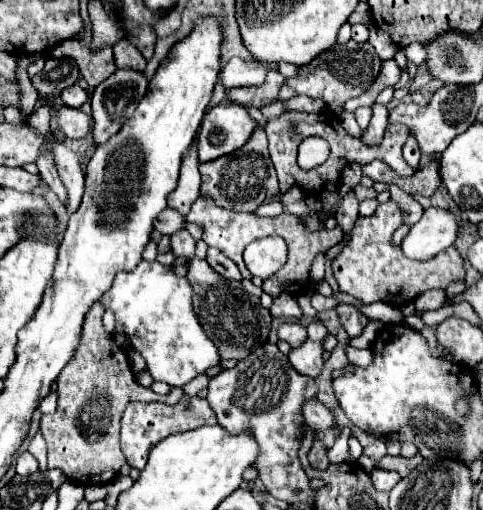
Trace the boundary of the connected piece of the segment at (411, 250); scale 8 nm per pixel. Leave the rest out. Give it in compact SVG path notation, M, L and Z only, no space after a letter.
M428 208L428 210L424 210L424 216L416 224L410 226L408 236L402 240L402 252L414 260L430 260L438 252L450 248L456 240L456 234L458 234L458 222L450 210Z

